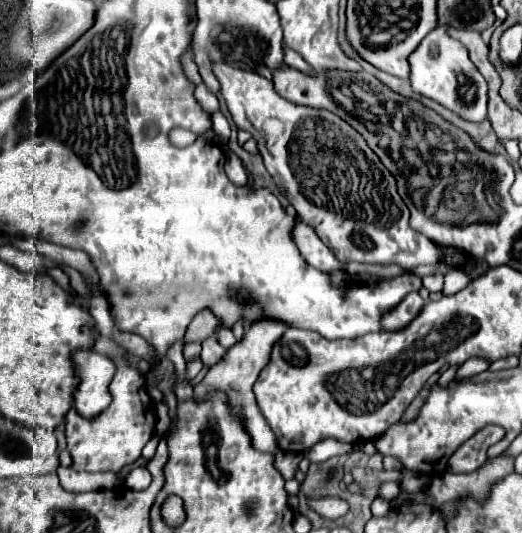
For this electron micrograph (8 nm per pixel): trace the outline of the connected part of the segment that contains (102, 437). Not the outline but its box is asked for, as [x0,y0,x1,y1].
[67,358,155,472]

